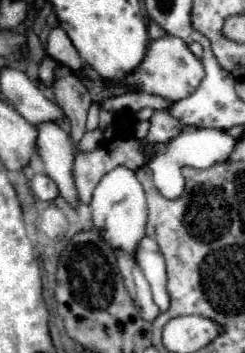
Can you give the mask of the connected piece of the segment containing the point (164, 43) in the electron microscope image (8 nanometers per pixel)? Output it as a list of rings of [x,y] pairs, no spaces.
[[[166,34],[166,36],[162,36],[158,40],[152,40],[148,44],[146,56],[144,56],[144,60],[140,62],[140,66],[134,72],[130,72],[120,82],[104,80],[104,88],[110,88],[110,86],[130,86],[130,88],[136,88],[140,92],[156,94],[156,96],[162,96],[162,98],[166,98],[170,102],[176,102],[176,100],[182,100],[182,98],[190,96],[198,88],[202,78],[204,78],[202,62],[188,50],[188,46],[180,38]]]

